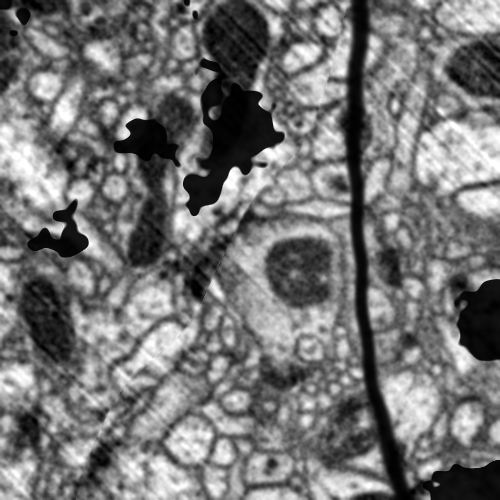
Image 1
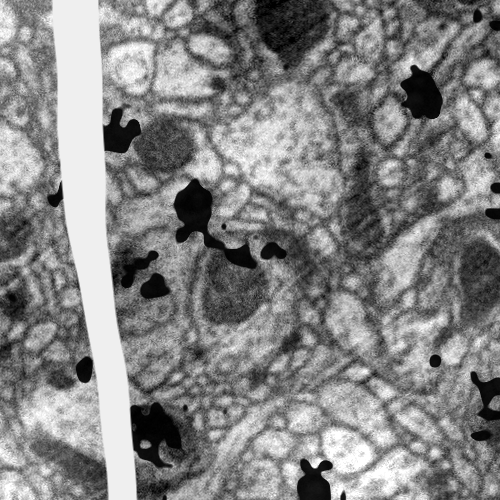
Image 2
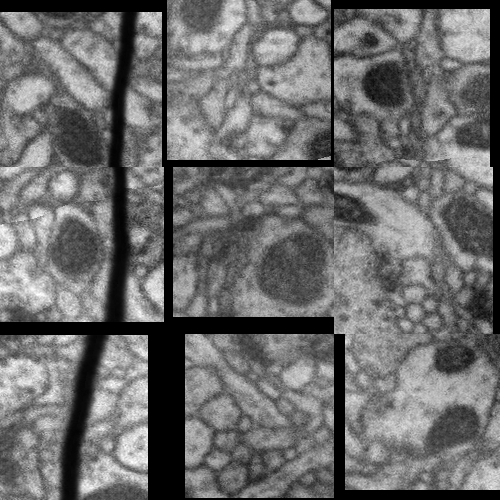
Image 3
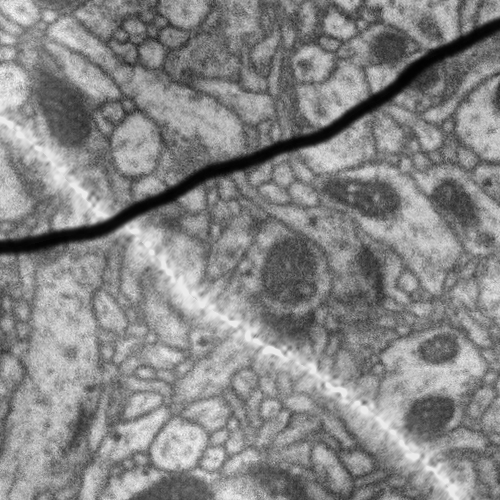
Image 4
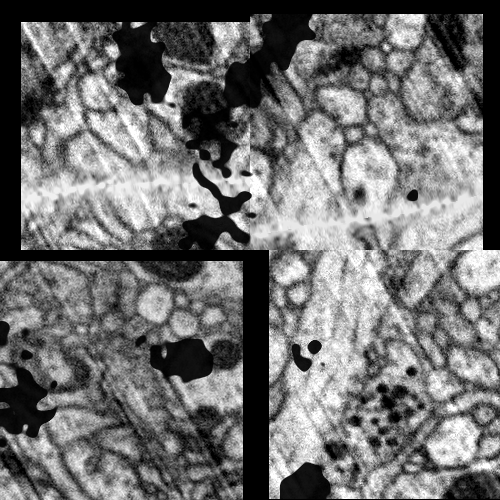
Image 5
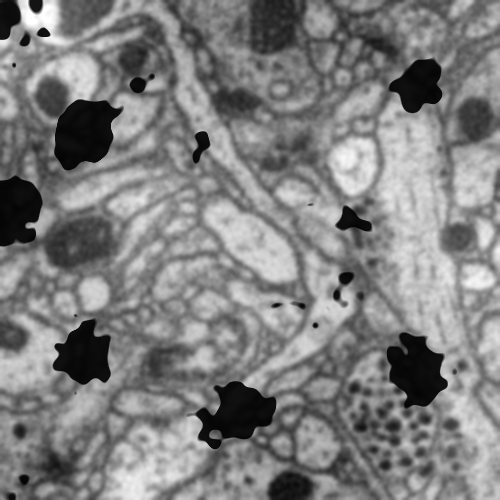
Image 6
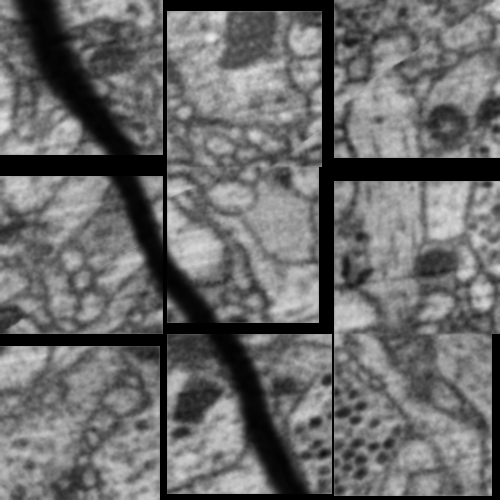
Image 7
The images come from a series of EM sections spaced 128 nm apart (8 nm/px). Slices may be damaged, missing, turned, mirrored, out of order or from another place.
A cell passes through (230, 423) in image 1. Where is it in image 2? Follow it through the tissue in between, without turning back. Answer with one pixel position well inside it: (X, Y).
(279, 443)

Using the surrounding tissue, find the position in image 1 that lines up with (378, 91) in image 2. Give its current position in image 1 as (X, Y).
(149, 105)

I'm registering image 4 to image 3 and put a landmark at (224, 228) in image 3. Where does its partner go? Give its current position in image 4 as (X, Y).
(210, 227)

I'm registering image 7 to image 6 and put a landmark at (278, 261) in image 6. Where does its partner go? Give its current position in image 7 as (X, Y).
(226, 270)

